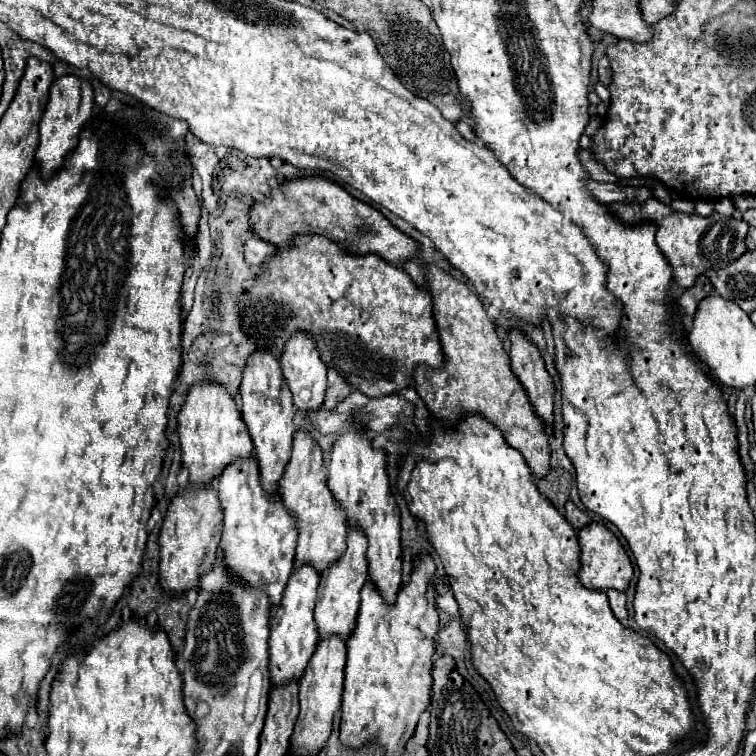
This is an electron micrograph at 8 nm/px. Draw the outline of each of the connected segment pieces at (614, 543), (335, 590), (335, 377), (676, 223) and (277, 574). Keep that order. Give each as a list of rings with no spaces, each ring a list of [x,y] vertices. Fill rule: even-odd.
[[[592,522],[592,524],[584,526],[578,532],[578,544],[580,544],[580,564],[582,564],[578,570],[578,576],[586,588],[604,590],[604,592],[610,588],[624,592],[628,588],[628,584],[634,576],[632,562],[630,562],[626,550],[622,548],[622,544],[618,542],[618,538],[604,524]]]
[[[350,528],[348,536],[346,536],[344,554],[336,562],[328,564],[328,568],[322,570],[320,586],[318,586],[318,602],[316,602],[316,610],[314,610],[320,638],[330,636],[330,634],[348,636],[354,630],[356,614],[358,614],[358,606],[360,606],[360,588],[368,580],[366,548],[368,548],[366,536],[358,528]]]
[[[328,368],[328,390],[326,390],[326,398],[324,398],[324,404],[322,406],[326,410],[332,410],[350,392],[352,392],[352,386],[348,384],[348,380],[340,372],[336,372],[334,368]]]
[[[650,198],[644,204],[632,202],[632,204],[610,204],[608,206],[616,216],[620,216],[620,220],[624,220],[626,224],[634,224],[640,220],[650,220],[656,224],[656,244],[662,250],[662,254],[668,258],[668,262],[674,268],[674,282],[680,288],[690,288],[696,280],[696,276],[704,274],[706,270],[718,270],[718,268],[726,268],[728,264],[732,264],[734,260],[738,260],[744,252],[748,252],[746,248],[746,234],[748,234],[748,224],[744,224],[744,220],[734,220],[728,216],[722,216],[718,212],[712,212],[710,216],[700,216],[700,214],[684,214],[684,212],[676,212],[672,206]]]
[[[256,458],[236,460],[236,464],[230,464],[220,474],[216,488],[224,508],[224,530],[220,548],[224,550],[226,566],[248,586],[264,590],[270,596],[272,604],[278,606],[284,586],[294,568],[298,524],[294,522],[292,512],[284,506],[278,492],[264,492]]]

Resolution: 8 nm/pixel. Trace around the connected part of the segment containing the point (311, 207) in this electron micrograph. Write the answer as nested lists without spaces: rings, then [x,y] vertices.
[[[322,176],[288,180],[284,186],[274,188],[272,196],[264,202],[254,202],[250,212],[254,234],[274,246],[292,246],[296,236],[320,234],[328,236],[348,254],[378,254],[394,266],[404,266],[418,254],[418,242],[390,224],[376,208],[356,200],[344,188]]]

